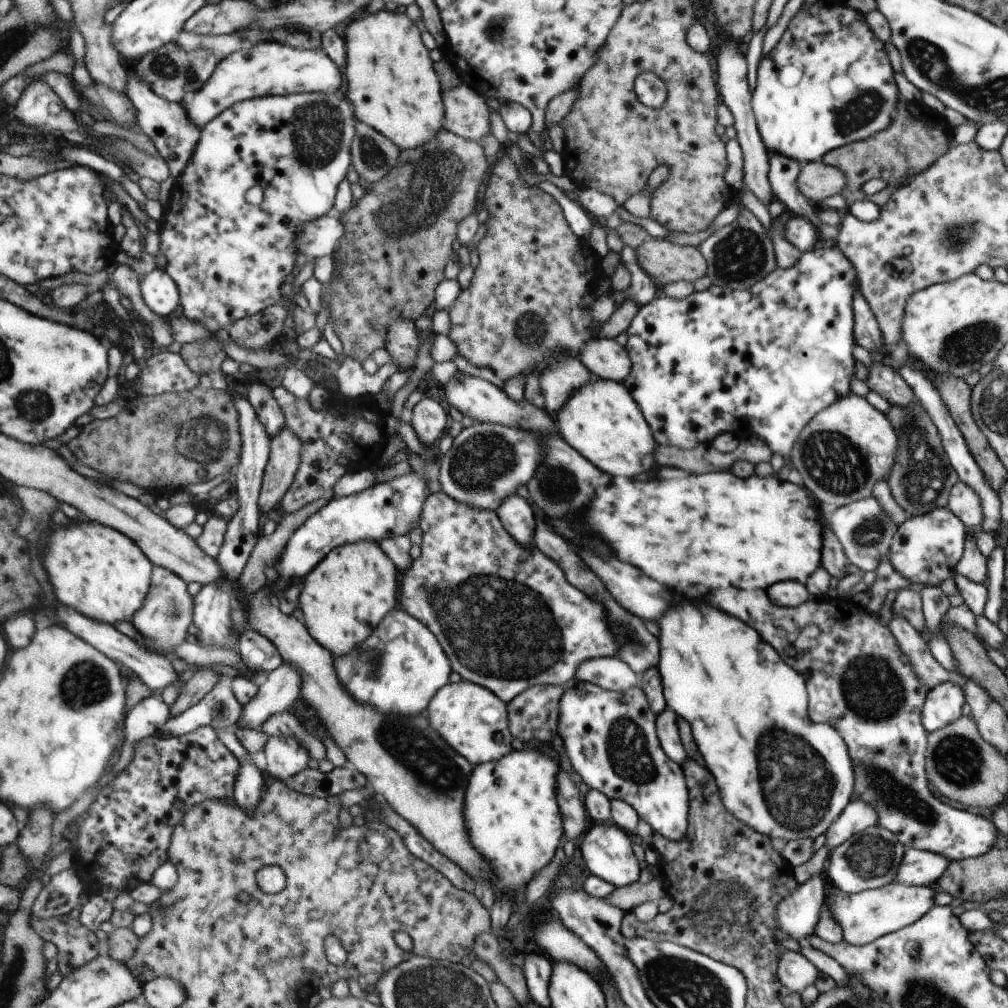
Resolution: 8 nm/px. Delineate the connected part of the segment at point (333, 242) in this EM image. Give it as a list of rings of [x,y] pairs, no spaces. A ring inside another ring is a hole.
[[[332,213],[303,224],[303,232],[297,236],[295,244],[303,260],[332,256],[343,234],[345,227],[338,215]]]

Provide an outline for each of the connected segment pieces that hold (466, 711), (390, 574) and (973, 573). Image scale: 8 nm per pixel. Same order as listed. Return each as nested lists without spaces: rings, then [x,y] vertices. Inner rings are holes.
[[[462,679],[457,683],[446,684],[435,692],[424,712],[431,728],[473,766],[502,759],[513,750],[506,702],[488,688]]]
[[[373,542],[335,548],[302,585],[300,608],[304,623],[311,636],[334,656],[351,654],[351,650],[396,606],[397,570]]]
[[[966,534],[961,558],[955,566],[955,573],[961,574],[975,582],[975,584],[985,584],[986,577],[989,575],[989,565],[986,556],[975,546],[975,540]]]

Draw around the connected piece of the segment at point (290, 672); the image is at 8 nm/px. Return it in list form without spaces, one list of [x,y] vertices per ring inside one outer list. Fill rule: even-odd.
[[[283,662],[279,668],[270,672],[266,682],[260,686],[258,695],[249,704],[243,705],[241,718],[235,728],[257,730],[281,712],[295,712],[297,700],[303,690],[303,680],[295,666]]]

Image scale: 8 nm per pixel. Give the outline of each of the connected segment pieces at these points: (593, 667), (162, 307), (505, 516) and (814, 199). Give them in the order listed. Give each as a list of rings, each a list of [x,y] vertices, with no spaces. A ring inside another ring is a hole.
[[[614,656],[583,660],[575,672],[574,681],[588,682],[614,692],[639,686],[639,676]]]
[[[154,269],[141,278],[142,296],[159,316],[171,316],[181,302],[178,284],[166,269]]]
[[[517,494],[505,498],[495,510],[498,519],[506,531],[519,546],[533,545],[533,530],[535,530],[535,510],[529,501]]]
[[[811,161],[799,170],[795,186],[810,203],[819,206],[821,200],[839,195],[846,188],[846,177],[839,168]]]

